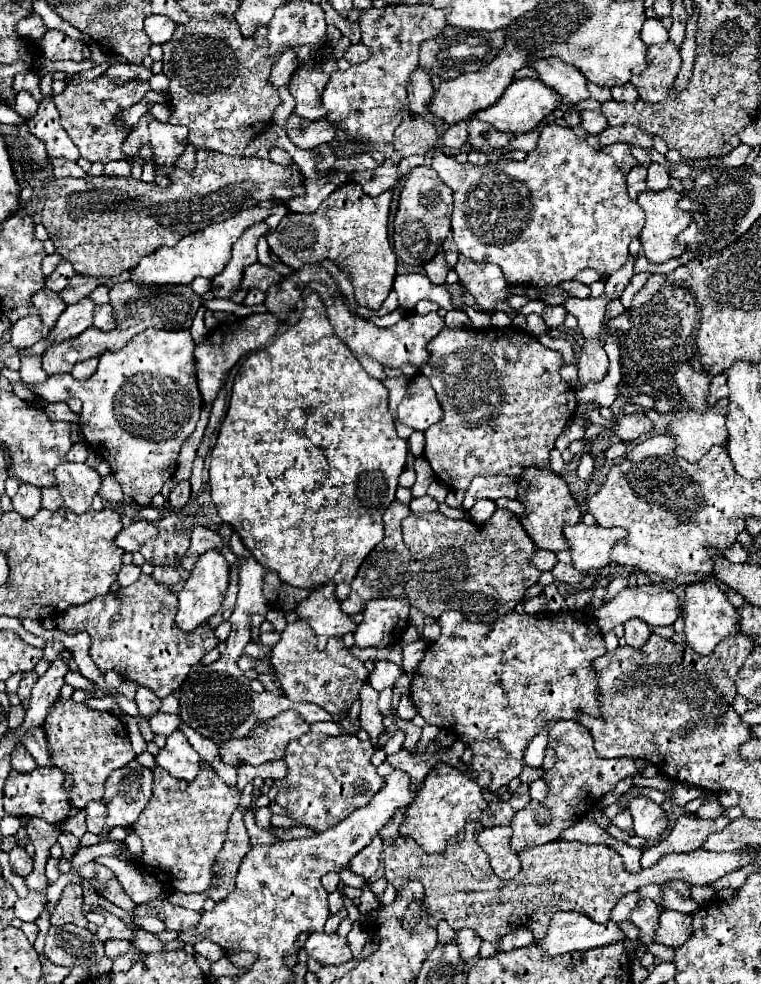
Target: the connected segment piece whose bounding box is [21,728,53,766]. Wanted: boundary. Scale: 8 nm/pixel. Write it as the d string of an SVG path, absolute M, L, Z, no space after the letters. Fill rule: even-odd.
M43 728L31 730L21 744L25 744L25 748L31 752L31 756L37 760L37 766L53 766L53 760L47 752L47 736L43 732Z

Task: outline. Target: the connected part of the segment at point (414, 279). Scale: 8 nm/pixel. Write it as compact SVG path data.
M403 274L395 278L393 290L399 296L399 308L413 310L419 300L435 302L443 310L451 310L451 296L445 286L433 284L425 274Z

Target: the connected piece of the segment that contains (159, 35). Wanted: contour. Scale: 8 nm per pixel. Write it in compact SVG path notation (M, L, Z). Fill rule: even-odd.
M149 16L145 20L145 28L147 36L151 38L153 44L165 44L171 36L173 36L173 30L175 30L175 24L173 20L169 20L167 16Z

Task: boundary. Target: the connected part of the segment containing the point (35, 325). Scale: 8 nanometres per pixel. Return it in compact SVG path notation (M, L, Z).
M25 316L11 326L11 344L15 348L33 346L35 342L39 342L43 338L41 330L43 330L43 326L41 326L39 316Z

